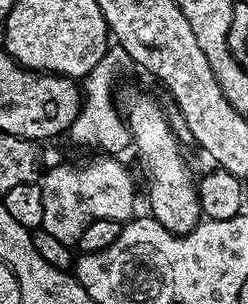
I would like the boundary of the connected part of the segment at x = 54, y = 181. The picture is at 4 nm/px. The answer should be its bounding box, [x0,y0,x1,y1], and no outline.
[41,155,136,246]

